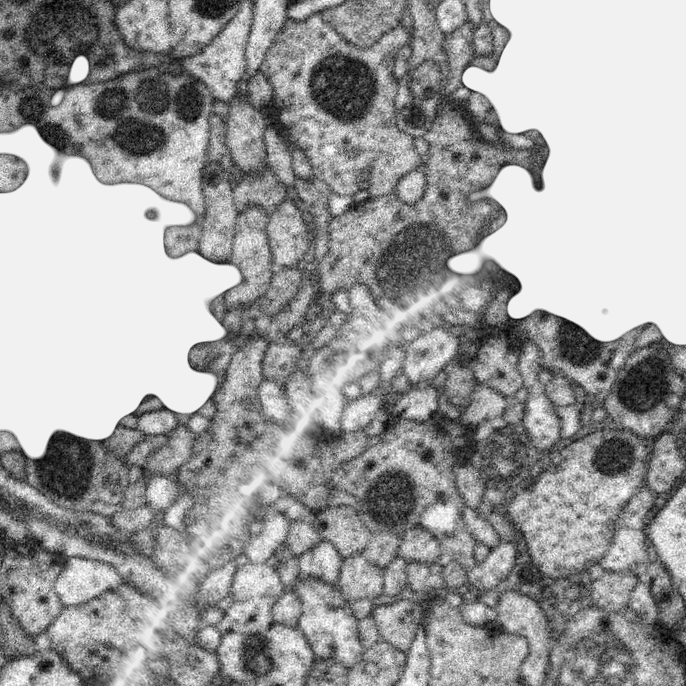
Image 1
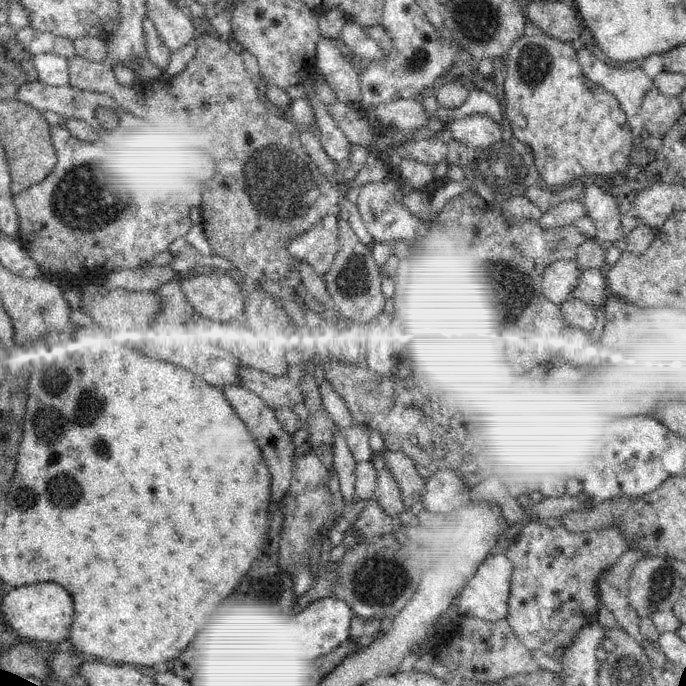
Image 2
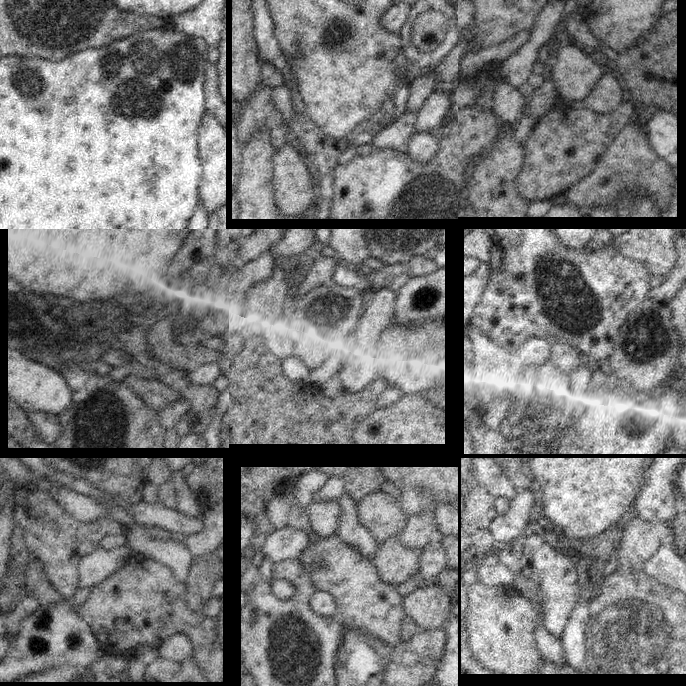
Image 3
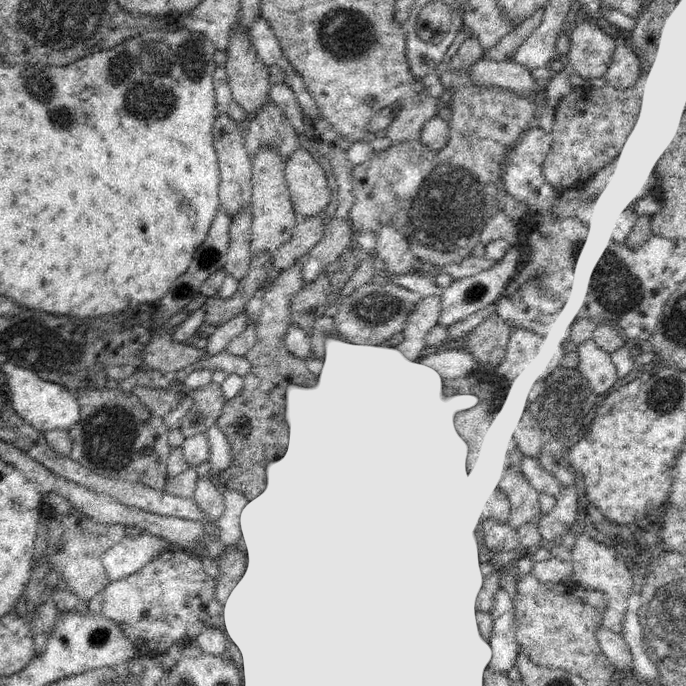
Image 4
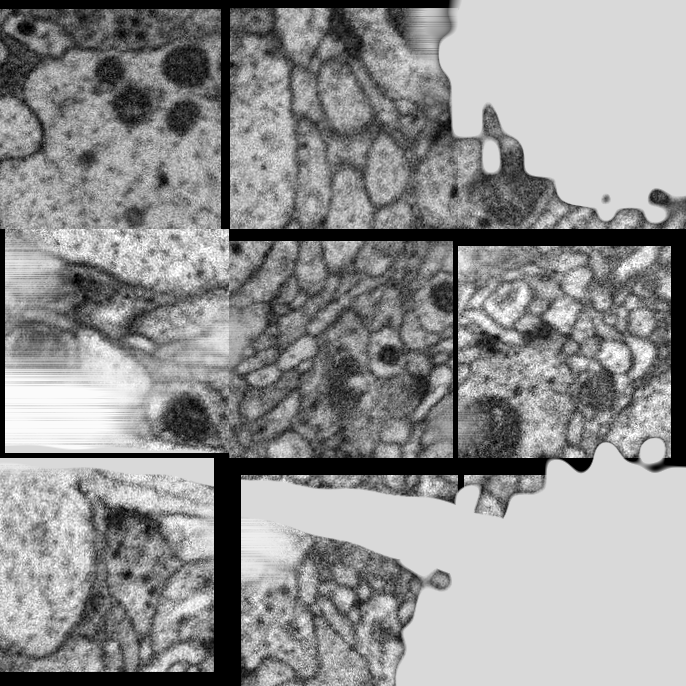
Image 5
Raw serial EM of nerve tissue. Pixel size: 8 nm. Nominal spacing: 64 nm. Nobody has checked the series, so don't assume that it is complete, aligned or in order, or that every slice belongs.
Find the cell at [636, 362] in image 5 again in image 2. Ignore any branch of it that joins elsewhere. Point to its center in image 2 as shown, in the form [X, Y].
[479, 101]

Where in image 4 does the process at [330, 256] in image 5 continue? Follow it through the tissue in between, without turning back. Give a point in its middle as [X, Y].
[274, 223]

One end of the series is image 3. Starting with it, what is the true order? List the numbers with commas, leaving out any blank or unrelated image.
3, 4, 1, 2, 5

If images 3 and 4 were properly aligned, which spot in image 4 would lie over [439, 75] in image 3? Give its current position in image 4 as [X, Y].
[451, 63]

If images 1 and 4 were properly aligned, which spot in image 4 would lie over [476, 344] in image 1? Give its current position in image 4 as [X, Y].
[508, 295]

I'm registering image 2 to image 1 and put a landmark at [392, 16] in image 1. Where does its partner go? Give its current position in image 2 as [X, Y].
[33, 127]

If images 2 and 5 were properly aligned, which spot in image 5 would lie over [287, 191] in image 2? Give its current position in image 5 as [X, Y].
[508, 196]

